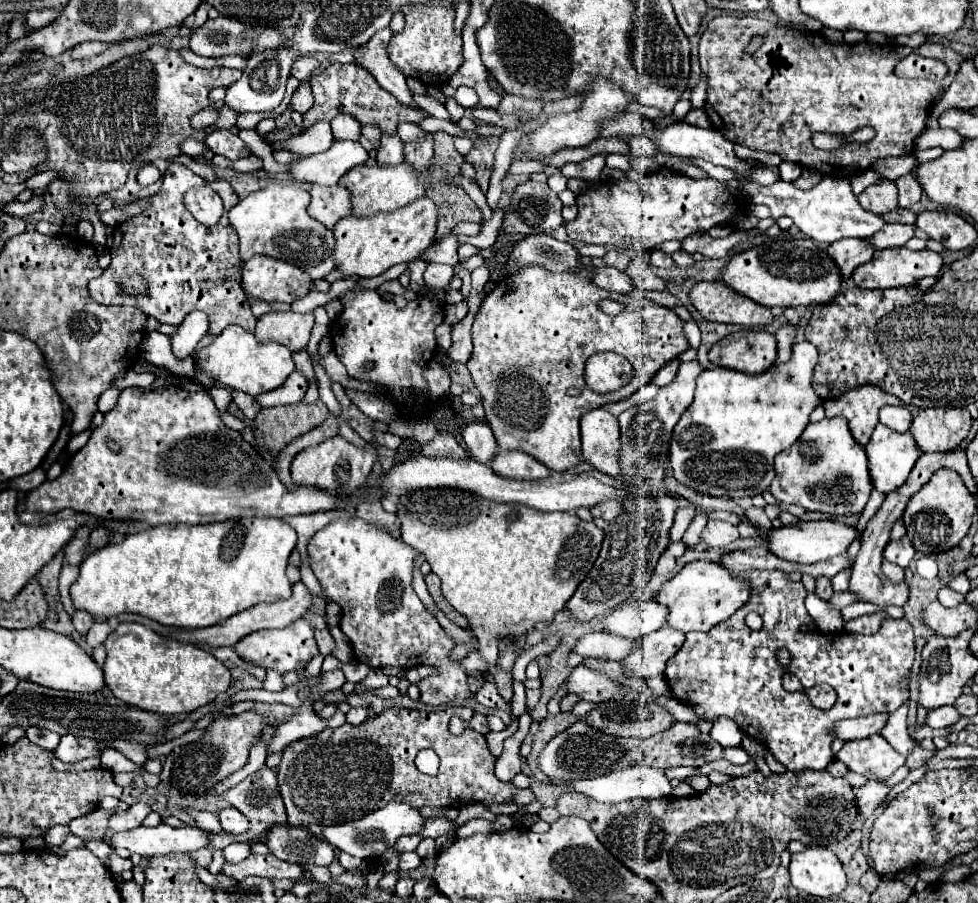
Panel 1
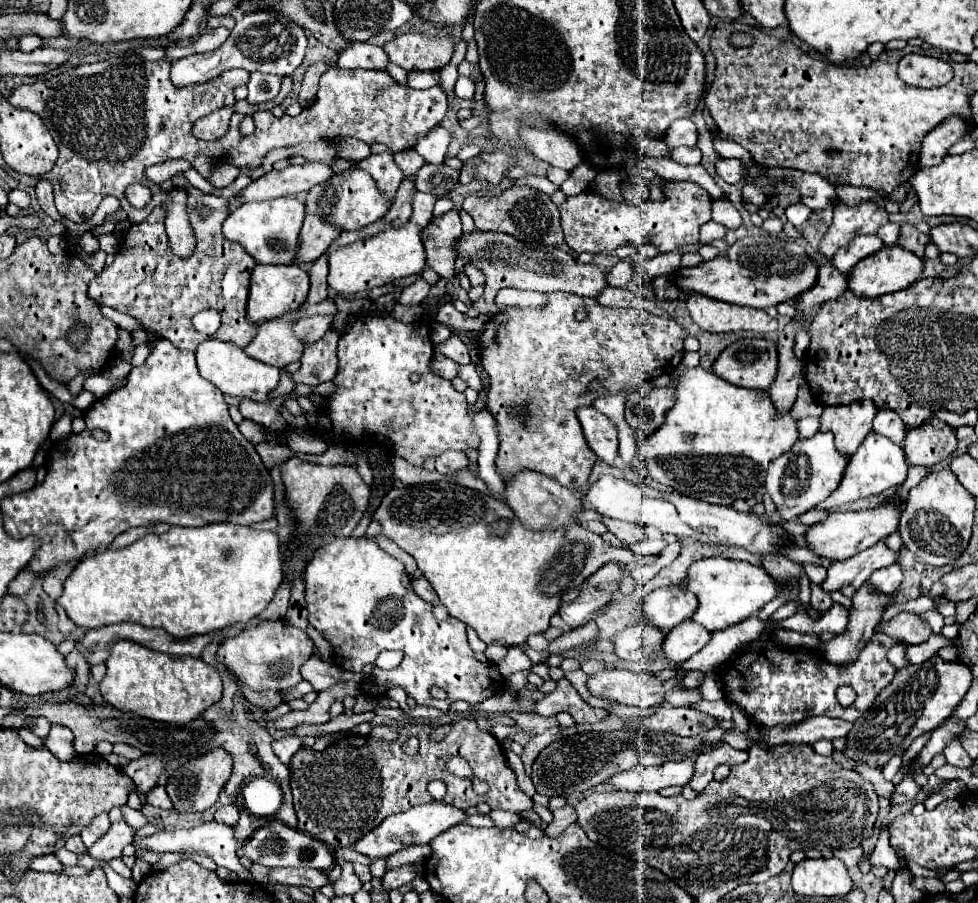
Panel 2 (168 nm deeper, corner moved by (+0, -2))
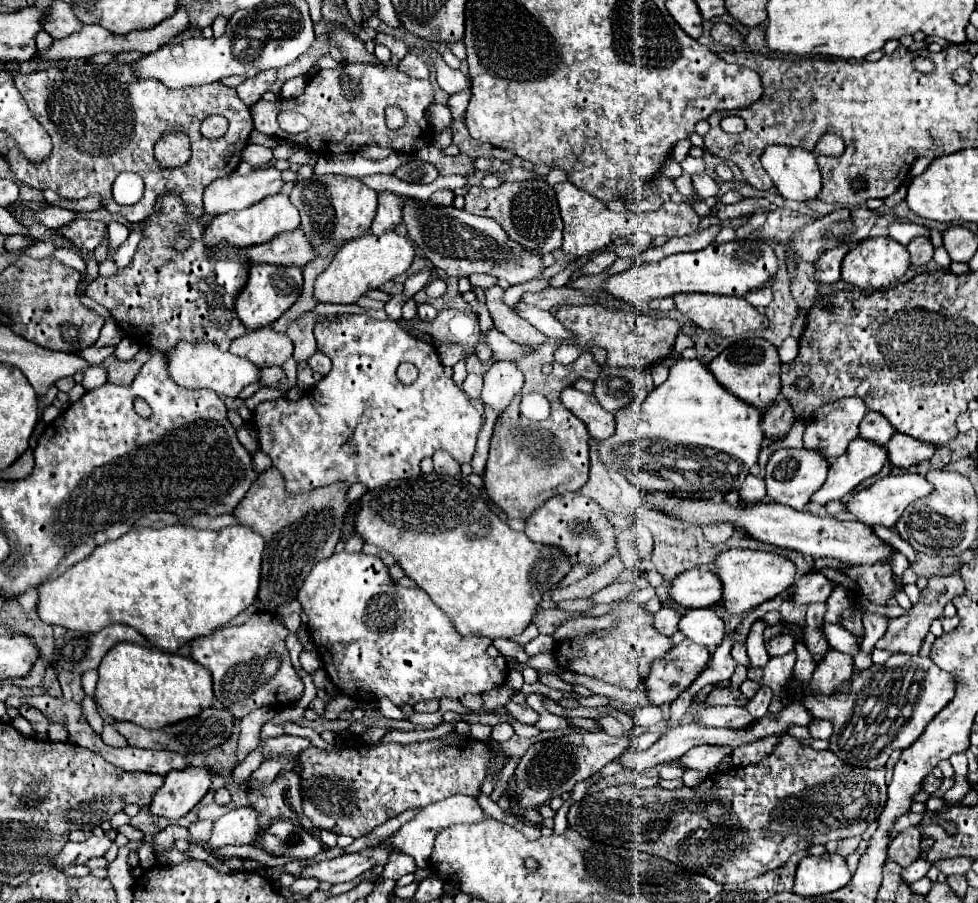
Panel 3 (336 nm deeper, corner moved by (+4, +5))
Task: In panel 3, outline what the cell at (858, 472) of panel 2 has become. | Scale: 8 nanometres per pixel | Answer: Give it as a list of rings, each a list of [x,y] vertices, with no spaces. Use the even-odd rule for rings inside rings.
[[[854,438],[846,452],[830,464],[828,478],[818,492],[814,492],[812,500],[818,504],[826,504],[830,500],[840,500],[848,492],[852,492],[862,480],[876,476],[882,466],[888,462],[886,448],[878,442]]]

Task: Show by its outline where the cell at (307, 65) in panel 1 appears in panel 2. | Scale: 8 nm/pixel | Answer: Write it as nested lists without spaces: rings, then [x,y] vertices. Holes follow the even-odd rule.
[[[256,11],[256,13],[246,13],[242,15],[230,37],[224,41],[222,47],[218,47],[212,53],[198,53],[190,57],[182,57],[172,61],[172,83],[176,87],[188,87],[196,83],[208,83],[216,77],[220,77],[228,69],[244,69],[248,73],[262,71],[262,73],[272,73],[272,75],[292,75],[300,63],[304,61],[308,47],[308,35],[304,27],[298,27],[296,23],[290,23],[290,19],[278,15],[276,11]]]

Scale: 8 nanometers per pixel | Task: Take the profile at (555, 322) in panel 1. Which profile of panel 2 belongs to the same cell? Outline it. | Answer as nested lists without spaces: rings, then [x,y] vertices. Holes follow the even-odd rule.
[[[550,293],[548,295],[548,305],[544,309],[518,309],[518,307],[506,307],[504,311],[496,313],[488,323],[486,323],[486,329],[480,337],[480,351],[482,351],[482,365],[490,377],[490,393],[488,393],[488,403],[486,407],[492,411],[492,415],[496,417],[498,425],[500,425],[500,449],[498,449],[498,459],[496,459],[496,467],[498,467],[498,473],[502,473],[502,479],[506,479],[506,475],[512,475],[514,471],[542,471],[544,475],[550,475],[552,479],[558,479],[558,483],[562,483],[564,487],[570,487],[572,491],[578,491],[586,481],[588,481],[588,475],[594,467],[594,461],[596,461],[596,455],[594,451],[588,447],[586,443],[586,437],[582,433],[582,427],[580,427],[580,421],[576,417],[576,409],[582,407],[582,405],[592,405],[594,399],[598,397],[606,397],[606,395],[616,395],[624,389],[630,389],[630,387],[638,387],[640,383],[644,381],[652,381],[660,375],[670,375],[676,371],[676,367],[680,365],[682,361],[682,355],[684,355],[684,349],[682,349],[682,341],[688,333],[684,331],[682,325],[678,325],[676,321],[668,319],[668,317],[658,317],[658,315],[652,315],[644,309],[608,309],[608,307],[602,307],[596,303],[596,299],[590,299],[590,297],[578,297],[578,295],[572,295],[572,293]],[[578,309],[586,309],[588,315],[584,321],[576,321],[576,311]],[[592,379],[600,379],[602,381],[602,389],[598,391],[588,391],[588,385]]]

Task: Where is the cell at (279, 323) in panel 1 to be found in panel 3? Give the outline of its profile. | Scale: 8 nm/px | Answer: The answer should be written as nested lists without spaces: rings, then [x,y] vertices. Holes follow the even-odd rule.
[[[264,326],[236,338],[230,352],[250,360],[258,368],[282,366],[292,356],[292,340],[286,334],[276,332],[272,326]]]

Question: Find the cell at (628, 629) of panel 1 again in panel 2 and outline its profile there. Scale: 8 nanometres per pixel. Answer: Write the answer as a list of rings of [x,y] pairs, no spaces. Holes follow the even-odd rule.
[[[682,585],[660,587],[640,603],[642,617],[664,631],[690,619],[694,607],[698,607],[698,599],[694,599],[690,591],[682,591]]]

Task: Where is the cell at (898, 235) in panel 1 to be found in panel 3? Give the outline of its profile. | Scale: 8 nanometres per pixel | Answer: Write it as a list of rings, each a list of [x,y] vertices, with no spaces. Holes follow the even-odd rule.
[[[842,244],[842,246],[832,248],[826,254],[822,254],[814,262],[814,280],[826,282],[826,284],[840,280],[840,264],[842,264],[842,258],[846,256],[848,250],[850,248],[846,244]]]

